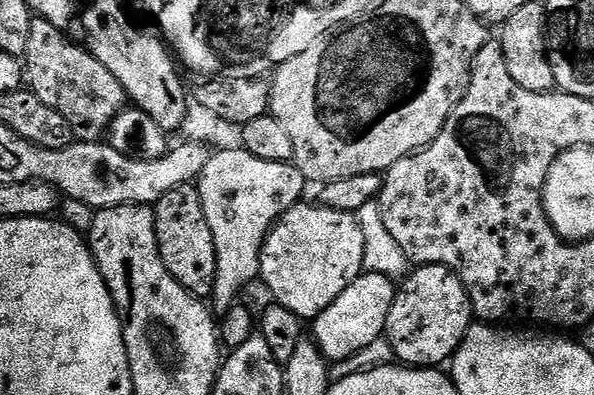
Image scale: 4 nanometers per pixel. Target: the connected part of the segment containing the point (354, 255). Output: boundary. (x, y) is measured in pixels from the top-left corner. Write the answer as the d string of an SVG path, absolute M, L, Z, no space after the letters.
M301 202L295 204L281 220L268 233L264 240L264 249L260 251L260 275L259 279L264 280L268 287L271 299L275 303L286 306L286 310L294 310L300 319L305 322L315 321L317 316L358 278L364 267L364 239L362 238L362 226L356 221L355 215L342 210L325 208L319 203L307 204Z

